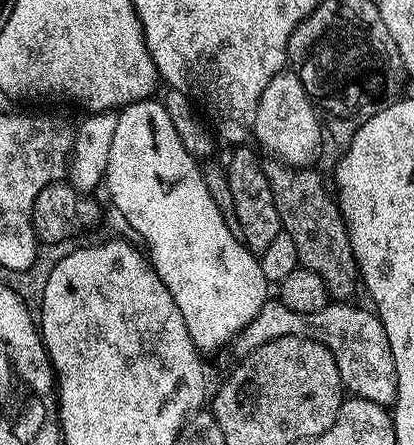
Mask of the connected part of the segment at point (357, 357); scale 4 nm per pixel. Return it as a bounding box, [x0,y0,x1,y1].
[232,301,398,405]

